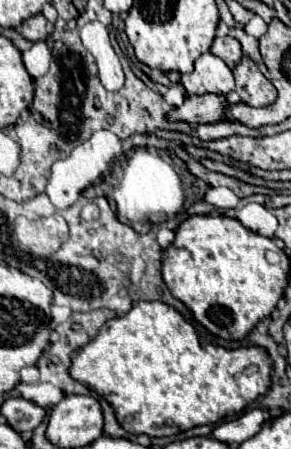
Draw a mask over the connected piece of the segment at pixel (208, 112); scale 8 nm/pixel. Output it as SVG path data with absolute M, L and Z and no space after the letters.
M217 94L187 96L181 108L173 108L167 114L167 120L183 120L191 124L213 124L223 118L225 106L227 106L227 100Z

